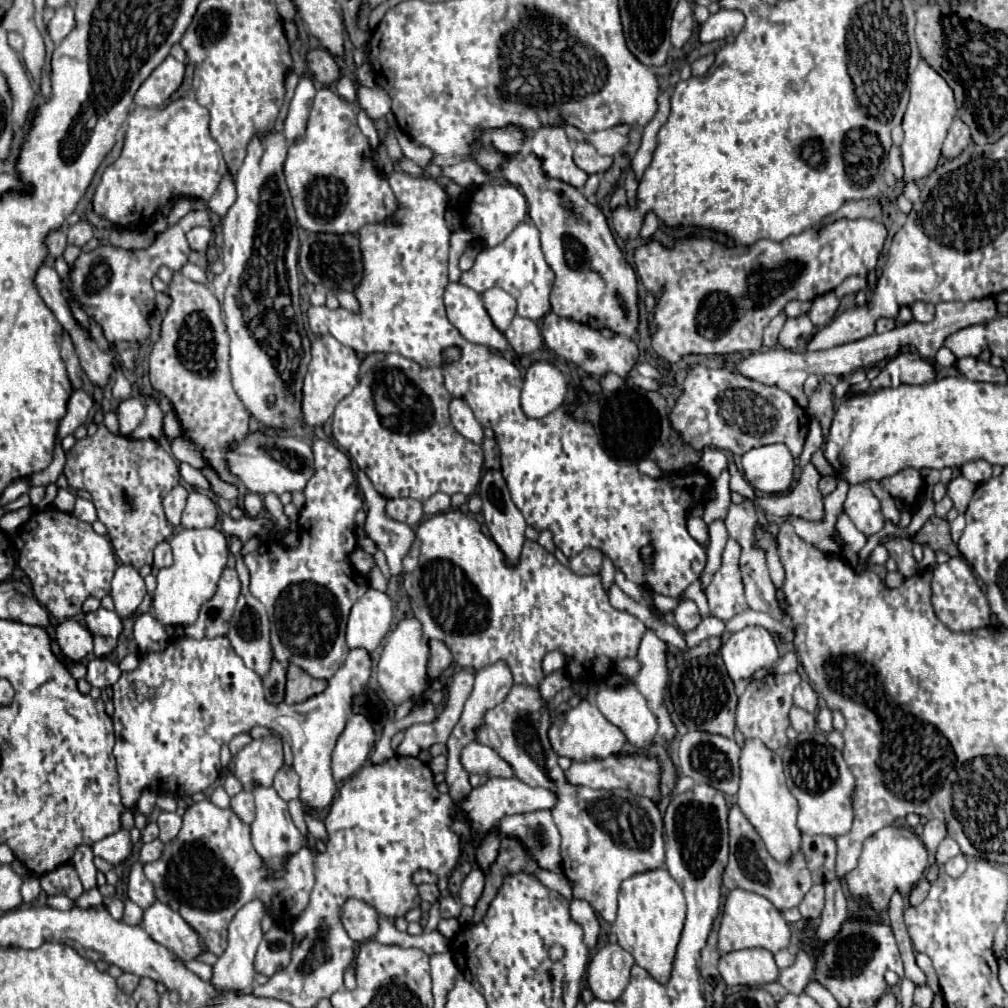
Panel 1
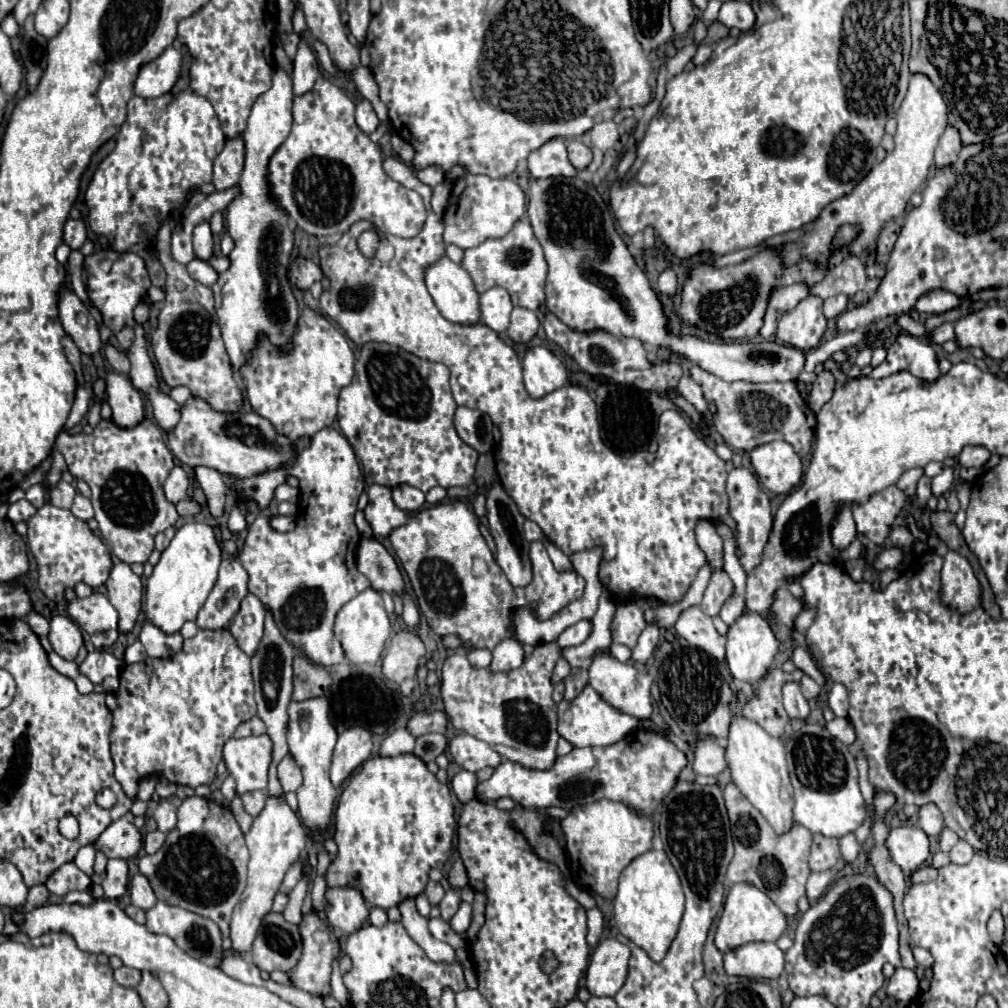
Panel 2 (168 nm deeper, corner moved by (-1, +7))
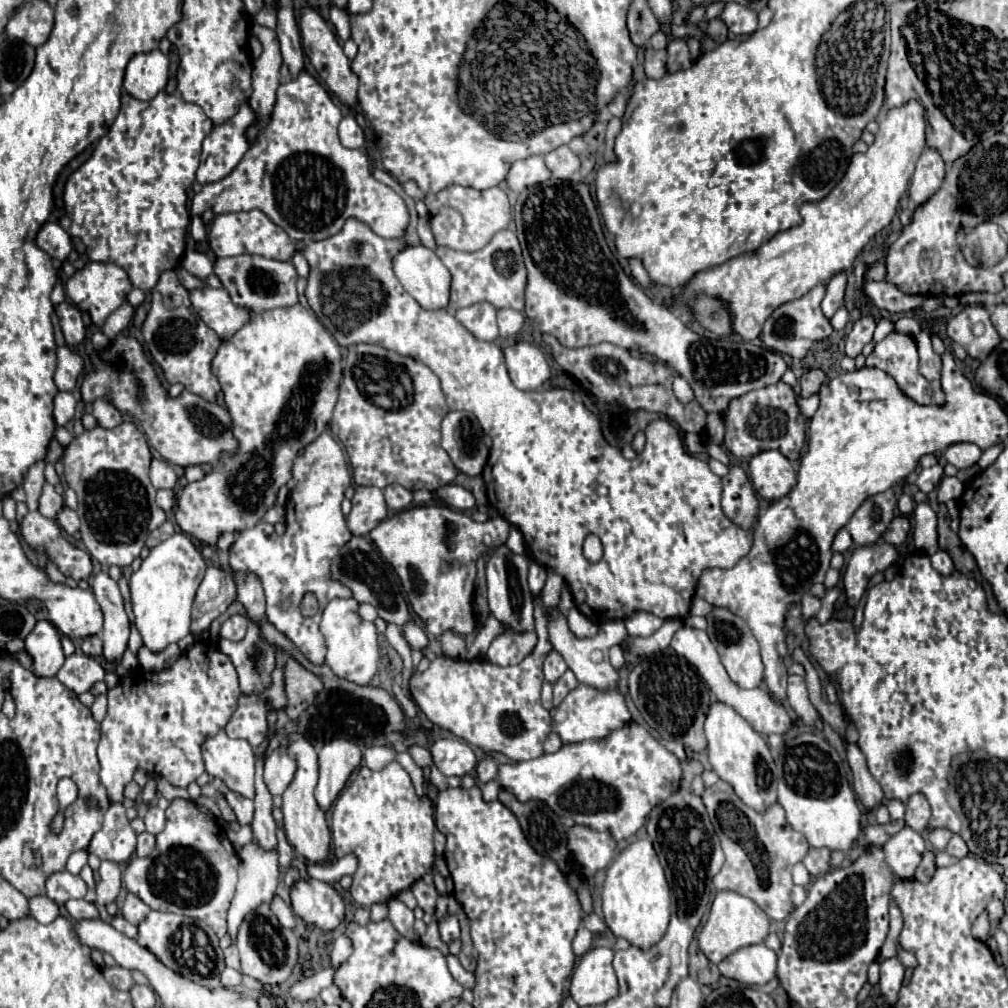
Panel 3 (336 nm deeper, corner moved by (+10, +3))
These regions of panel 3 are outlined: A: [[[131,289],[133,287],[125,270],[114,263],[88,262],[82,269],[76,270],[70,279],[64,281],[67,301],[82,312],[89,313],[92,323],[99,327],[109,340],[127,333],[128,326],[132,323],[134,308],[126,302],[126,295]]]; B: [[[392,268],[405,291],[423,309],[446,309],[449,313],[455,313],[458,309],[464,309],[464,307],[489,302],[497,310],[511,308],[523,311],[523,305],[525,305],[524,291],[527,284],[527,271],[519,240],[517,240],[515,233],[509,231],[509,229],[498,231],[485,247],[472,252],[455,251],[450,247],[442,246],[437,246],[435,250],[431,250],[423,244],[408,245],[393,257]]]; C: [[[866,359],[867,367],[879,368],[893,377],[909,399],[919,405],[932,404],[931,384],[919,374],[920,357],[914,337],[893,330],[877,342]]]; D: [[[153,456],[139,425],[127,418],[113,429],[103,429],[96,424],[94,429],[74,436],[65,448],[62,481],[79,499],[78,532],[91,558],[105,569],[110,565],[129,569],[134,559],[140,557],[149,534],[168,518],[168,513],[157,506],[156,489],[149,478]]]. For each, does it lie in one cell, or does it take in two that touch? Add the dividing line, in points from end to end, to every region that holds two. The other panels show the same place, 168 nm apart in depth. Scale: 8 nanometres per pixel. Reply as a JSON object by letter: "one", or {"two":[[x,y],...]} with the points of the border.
{"A":{"two":[[125,302],[104,321],[100,328]]},"B":{"two":[[434,250],[436,256],[448,270],[450,277],[446,308]]},"C":"one","D":"one"}

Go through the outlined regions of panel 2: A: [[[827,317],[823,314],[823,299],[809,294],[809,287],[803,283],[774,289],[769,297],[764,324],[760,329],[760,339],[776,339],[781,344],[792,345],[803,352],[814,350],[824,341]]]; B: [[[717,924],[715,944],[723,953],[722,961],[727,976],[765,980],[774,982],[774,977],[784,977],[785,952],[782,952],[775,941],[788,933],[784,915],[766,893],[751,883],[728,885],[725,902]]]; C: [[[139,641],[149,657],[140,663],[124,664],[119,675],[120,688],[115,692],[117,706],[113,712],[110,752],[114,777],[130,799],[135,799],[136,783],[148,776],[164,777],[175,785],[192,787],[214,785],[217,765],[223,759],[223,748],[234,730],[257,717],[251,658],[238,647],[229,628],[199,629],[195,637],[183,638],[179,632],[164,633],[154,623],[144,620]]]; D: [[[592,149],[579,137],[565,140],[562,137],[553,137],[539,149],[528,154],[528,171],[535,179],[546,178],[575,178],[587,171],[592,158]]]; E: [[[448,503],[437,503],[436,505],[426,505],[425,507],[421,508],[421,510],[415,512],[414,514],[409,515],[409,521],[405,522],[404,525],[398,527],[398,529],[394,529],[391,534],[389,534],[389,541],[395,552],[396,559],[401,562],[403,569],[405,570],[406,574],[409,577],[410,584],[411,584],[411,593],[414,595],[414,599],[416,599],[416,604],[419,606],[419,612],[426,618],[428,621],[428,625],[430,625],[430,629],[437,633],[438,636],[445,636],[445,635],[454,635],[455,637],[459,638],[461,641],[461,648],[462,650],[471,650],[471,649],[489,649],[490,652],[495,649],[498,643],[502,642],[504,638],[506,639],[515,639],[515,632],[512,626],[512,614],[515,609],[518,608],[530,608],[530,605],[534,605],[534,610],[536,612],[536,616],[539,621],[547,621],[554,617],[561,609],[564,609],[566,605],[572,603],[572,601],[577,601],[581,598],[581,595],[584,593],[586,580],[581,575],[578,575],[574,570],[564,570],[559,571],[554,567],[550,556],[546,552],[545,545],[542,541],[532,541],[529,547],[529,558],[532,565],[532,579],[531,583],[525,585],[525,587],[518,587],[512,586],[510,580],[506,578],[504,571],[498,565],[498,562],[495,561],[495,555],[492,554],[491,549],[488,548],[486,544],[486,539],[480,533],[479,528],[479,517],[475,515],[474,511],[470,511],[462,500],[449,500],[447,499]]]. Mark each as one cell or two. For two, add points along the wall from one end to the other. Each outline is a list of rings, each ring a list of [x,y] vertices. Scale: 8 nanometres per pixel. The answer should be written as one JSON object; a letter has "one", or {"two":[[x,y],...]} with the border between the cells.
{"A":{"two":[[809,294],[779,319],[774,338]]},"B":{"two":[[774,942],[746,942],[731,948],[723,954]]},"C":{"two":[[183,638],[179,651],[170,657],[149,657]]},"D":{"two":[[567,140],[566,150],[569,162],[580,173]]},"E":"one"}

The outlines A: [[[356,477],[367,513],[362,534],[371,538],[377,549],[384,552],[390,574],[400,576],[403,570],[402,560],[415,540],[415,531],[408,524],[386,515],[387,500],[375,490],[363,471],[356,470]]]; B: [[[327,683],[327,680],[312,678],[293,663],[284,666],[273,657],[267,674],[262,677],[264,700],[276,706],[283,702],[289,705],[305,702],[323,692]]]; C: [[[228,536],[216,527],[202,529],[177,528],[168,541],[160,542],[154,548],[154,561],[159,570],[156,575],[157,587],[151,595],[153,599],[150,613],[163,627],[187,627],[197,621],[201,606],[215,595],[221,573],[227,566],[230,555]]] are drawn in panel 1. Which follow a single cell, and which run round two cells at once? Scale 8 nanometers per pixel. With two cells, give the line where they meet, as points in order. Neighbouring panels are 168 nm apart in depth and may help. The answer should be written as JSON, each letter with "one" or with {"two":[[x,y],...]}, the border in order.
{"A":"one","B":{"two":[[287,666],[285,684],[284,701]]},"C":{"two":[[168,540],[173,558],[172,564],[159,568]]}}

